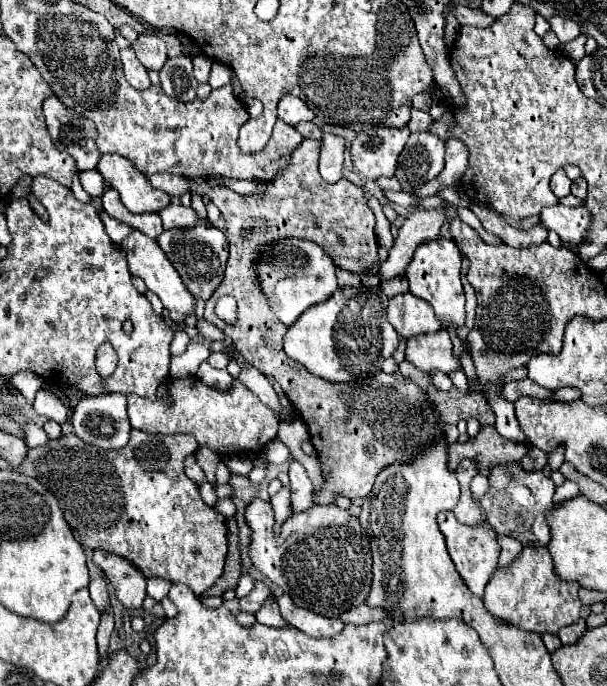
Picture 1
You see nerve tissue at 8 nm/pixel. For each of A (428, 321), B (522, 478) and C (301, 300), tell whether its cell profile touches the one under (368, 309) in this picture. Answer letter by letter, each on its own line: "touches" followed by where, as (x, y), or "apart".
A: touches (389, 321)
B: apart
C: touches (323, 301)

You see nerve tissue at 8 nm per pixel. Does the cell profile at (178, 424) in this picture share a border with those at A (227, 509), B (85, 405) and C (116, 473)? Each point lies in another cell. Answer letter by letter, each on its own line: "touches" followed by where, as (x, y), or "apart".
A: apart
B: touches (127, 412)
C: touches (168, 434)

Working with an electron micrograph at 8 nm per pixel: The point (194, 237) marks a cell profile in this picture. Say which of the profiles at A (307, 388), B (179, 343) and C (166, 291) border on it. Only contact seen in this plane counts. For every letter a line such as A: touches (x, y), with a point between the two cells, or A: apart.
A: touches (225, 265)
B: apart
C: touches (175, 269)

